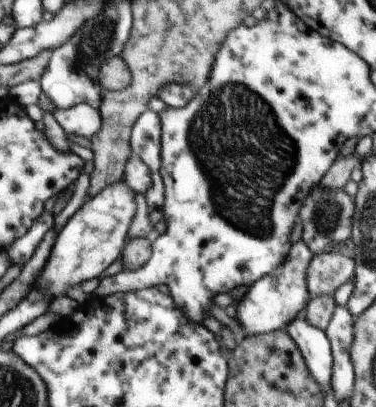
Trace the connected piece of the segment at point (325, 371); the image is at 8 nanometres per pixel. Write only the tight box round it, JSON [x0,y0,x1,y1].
[284,314,333,391]

